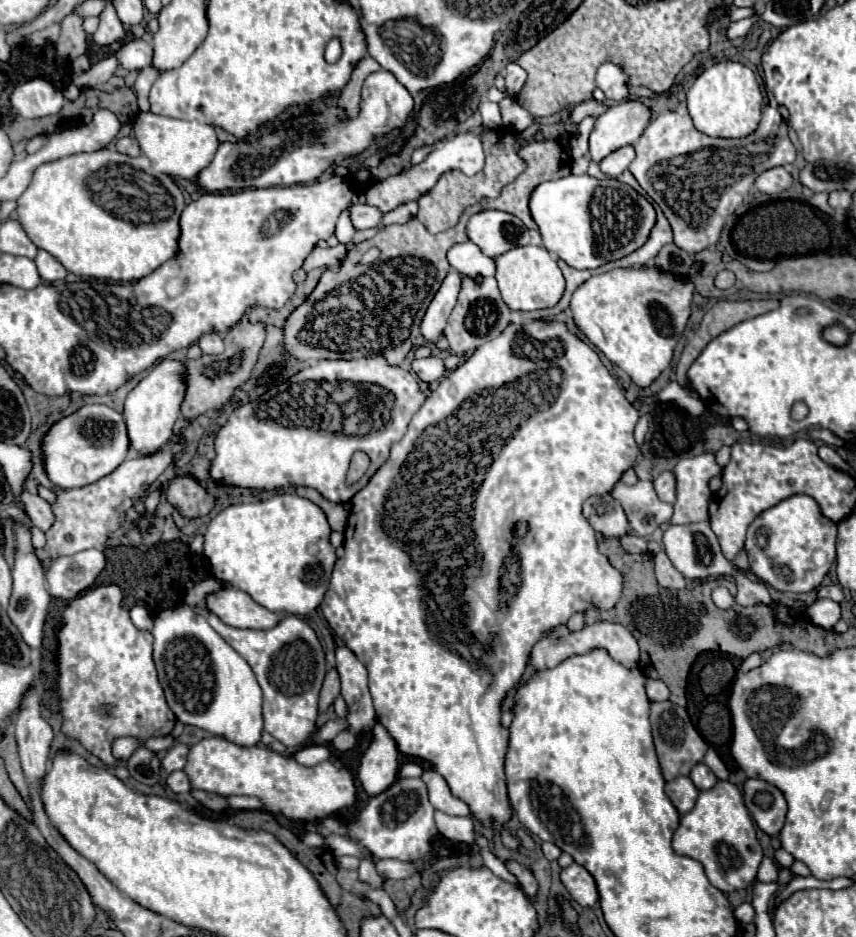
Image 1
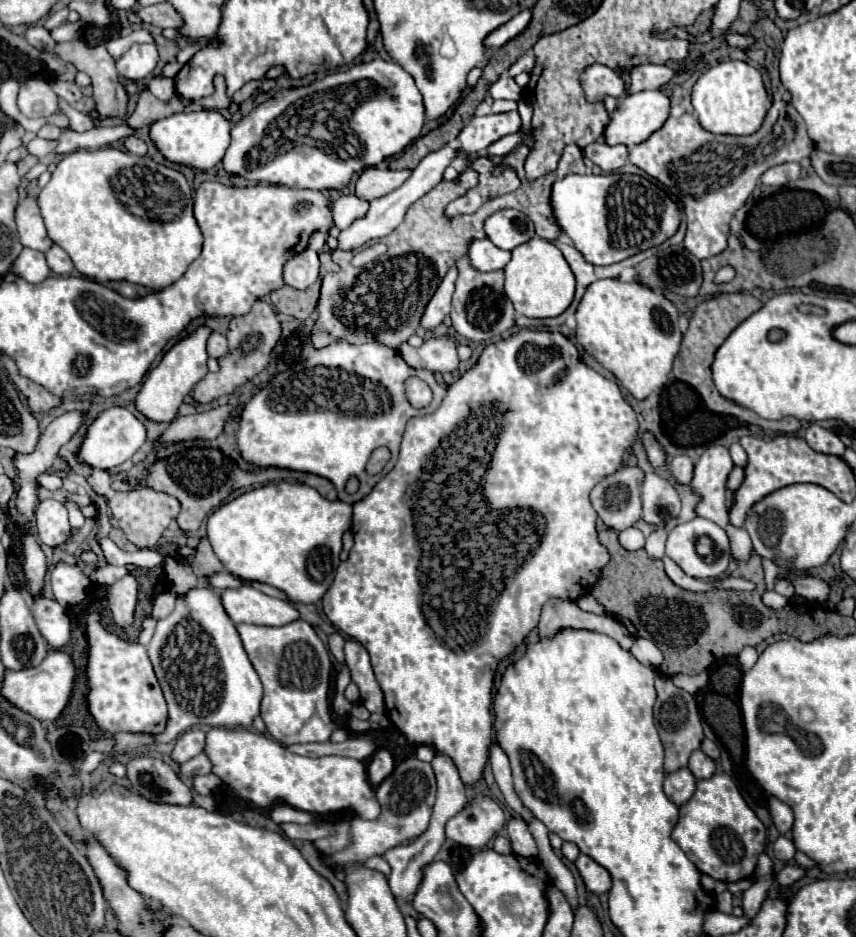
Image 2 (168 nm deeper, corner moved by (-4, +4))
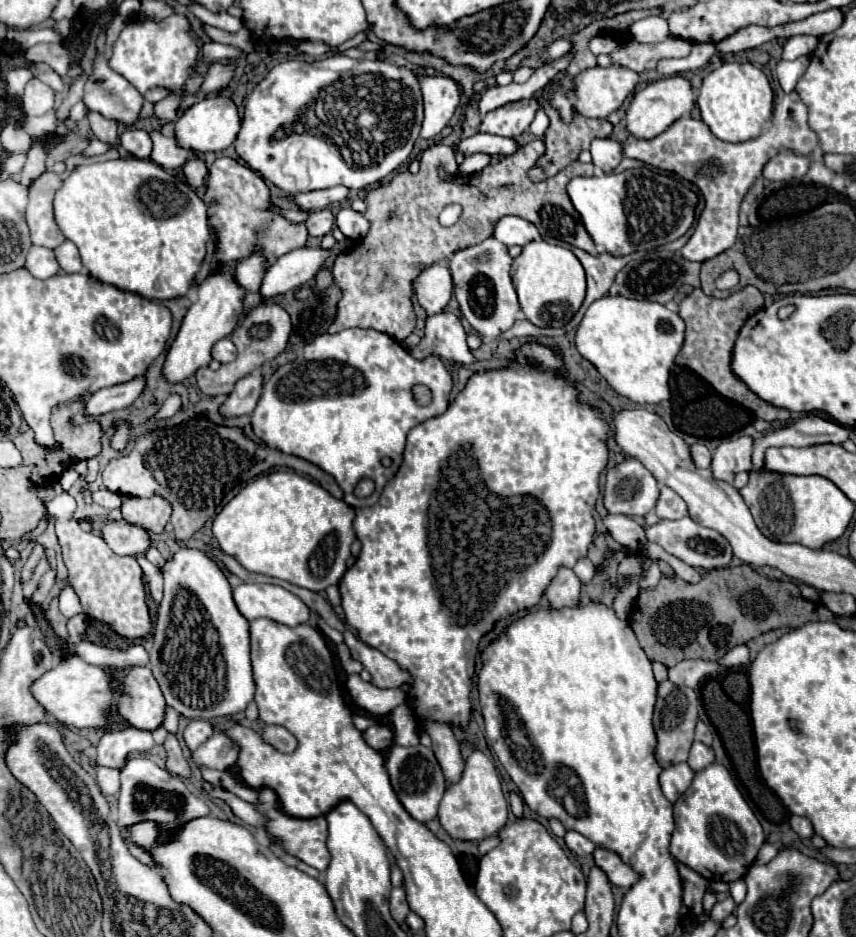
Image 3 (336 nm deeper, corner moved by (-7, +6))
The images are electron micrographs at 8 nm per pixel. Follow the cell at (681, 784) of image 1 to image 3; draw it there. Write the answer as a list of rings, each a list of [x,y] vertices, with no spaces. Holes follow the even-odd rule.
[[[688,763],[672,765],[672,767],[664,769],[660,775],[662,793],[666,795],[666,799],[670,803],[674,803],[690,787],[692,779],[694,779],[694,771],[688,767]]]

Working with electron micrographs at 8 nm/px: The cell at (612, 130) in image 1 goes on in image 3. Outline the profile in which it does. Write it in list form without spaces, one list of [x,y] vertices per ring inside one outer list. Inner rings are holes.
[[[668,77],[648,83],[644,89],[640,89],[626,111],[626,129],[636,139],[652,139],[666,131],[676,119],[680,119],[684,113],[690,113],[694,107],[694,91],[690,87],[690,81],[684,77]]]

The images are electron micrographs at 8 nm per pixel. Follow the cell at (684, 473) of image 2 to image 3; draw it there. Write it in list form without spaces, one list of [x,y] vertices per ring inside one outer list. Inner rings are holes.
[[[692,445],[690,451],[692,451],[692,461],[696,463],[696,467],[700,467],[700,469],[708,469],[710,467],[712,453],[704,445]]]

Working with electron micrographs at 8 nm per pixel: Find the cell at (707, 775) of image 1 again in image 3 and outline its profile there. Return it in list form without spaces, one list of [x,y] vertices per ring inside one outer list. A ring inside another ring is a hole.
[[[696,741],[690,749],[690,759],[688,759],[688,765],[692,767],[692,771],[702,771],[712,763],[714,763],[714,751],[708,745]]]

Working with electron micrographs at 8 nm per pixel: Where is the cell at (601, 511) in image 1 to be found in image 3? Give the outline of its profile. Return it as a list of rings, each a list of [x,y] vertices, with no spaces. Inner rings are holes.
[[[624,459],[606,471],[604,507],[612,515],[644,517],[658,499],[658,483],[638,459]]]

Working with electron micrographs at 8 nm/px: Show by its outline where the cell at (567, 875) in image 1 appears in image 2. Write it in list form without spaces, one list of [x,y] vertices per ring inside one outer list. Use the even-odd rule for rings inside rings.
[[[579,855],[577,861],[575,861],[581,877],[583,877],[583,883],[589,891],[601,895],[601,893],[607,893],[611,889],[611,875],[605,867],[601,867],[595,859],[591,859],[589,855]]]

